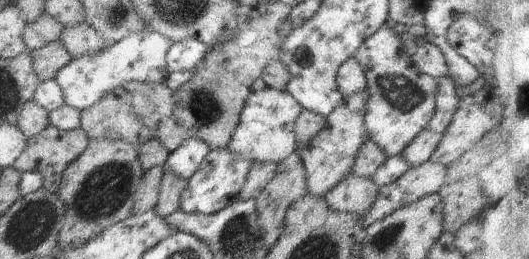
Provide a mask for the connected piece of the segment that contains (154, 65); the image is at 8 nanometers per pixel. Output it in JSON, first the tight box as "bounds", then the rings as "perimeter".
{"bounds":[54,27,172,112],"perimeter":[[[145,27],[141,32],[130,34],[118,43],[105,47],[103,52],[95,52],[93,54],[79,56],[75,60],[72,59],[68,65],[65,65],[57,73],[54,81],[61,89],[64,104],[81,112],[97,104],[104,95],[110,93],[117,86],[121,86],[125,82],[163,83],[169,73],[166,67],[166,56],[171,45],[172,42],[169,39]]]}

